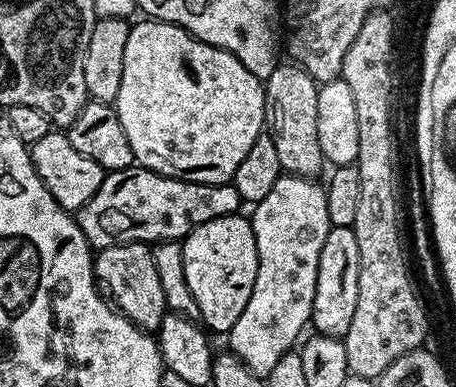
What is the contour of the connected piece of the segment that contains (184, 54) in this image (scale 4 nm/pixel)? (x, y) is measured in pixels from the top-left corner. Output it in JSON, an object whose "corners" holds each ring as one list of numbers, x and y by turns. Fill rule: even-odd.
{"corners":[[142,20,143,22,134,23,129,32,129,41,125,44,125,72,121,72,121,92,117,92,113,103,117,116,121,120,121,128,125,128,125,136,129,136,129,148,133,148,135,153,135,161,138,165,143,166,146,170,152,170,158,174,164,174,167,178,184,178,187,182,204,182,205,184,227,184,232,181,237,172,237,164,241,164,241,160,245,160,245,152,249,152,249,148,253,148,253,140,257,140,259,134,264,133,265,119,265,96,263,95,264,83,257,76,253,76,253,72,249,72,249,68,245,68,245,64,241,64,241,60,237,60,237,56,233,56,227,50,222,50,216,46,211,46,201,39,195,38,187,30,182,30,180,26,174,26,172,22,156,22,154,20]]}

